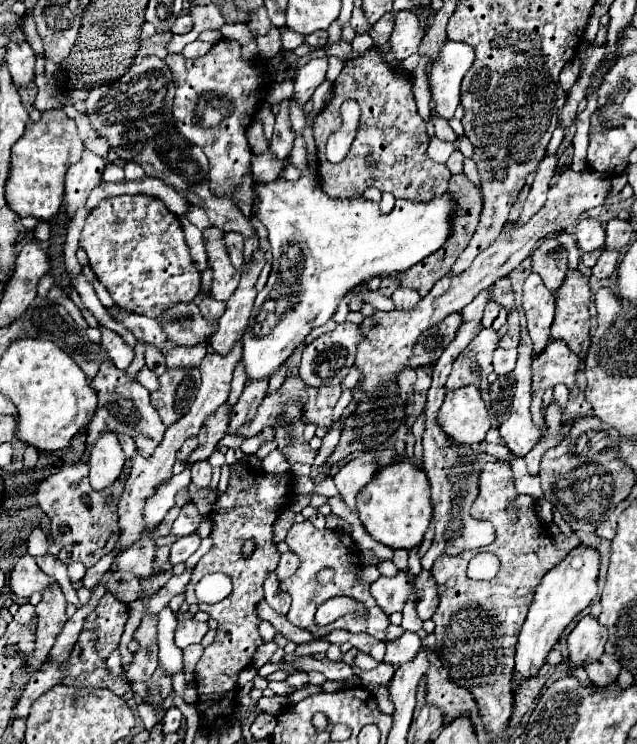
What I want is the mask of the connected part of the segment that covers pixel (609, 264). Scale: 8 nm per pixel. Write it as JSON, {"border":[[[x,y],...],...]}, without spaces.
{"border":[[[605,249],[597,261],[597,265],[591,269],[595,277],[599,279],[607,279],[613,275],[613,271],[617,269],[617,263],[619,263],[619,251],[609,251]]]}

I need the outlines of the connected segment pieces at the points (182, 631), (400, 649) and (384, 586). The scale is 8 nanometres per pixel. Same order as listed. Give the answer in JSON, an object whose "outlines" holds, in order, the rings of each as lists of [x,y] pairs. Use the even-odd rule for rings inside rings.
{"outlines":[[[[181,619],[181,621],[177,621],[175,643],[177,643],[177,647],[185,649],[185,647],[189,647],[193,643],[201,643],[201,639],[205,637],[207,631],[209,631],[207,623],[199,623],[195,619],[189,619],[189,621]]],[[[405,631],[401,639],[387,643],[387,653],[383,663],[399,667],[401,663],[409,663],[409,659],[415,659],[419,649],[421,649],[421,637],[417,633]]],[[[399,573],[395,577],[379,577],[375,583],[371,583],[371,595],[375,597],[377,605],[387,613],[401,611],[405,605],[405,599],[411,593],[411,575]]]]}

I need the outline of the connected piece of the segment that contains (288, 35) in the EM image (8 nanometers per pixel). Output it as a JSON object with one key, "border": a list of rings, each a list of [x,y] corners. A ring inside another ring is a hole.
{"border":[[[283,29],[283,31],[281,31],[281,37],[283,37],[283,47],[289,49],[289,51],[293,51],[293,49],[297,49],[299,45],[305,43],[305,37],[299,35],[299,33],[295,33],[295,31],[291,31],[291,29]]]}

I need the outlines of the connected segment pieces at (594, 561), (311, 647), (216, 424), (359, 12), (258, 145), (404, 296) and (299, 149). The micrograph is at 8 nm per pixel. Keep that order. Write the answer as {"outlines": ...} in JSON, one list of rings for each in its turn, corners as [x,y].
{"outlines":[[[[577,547],[557,567],[553,567],[535,591],[535,599],[529,607],[529,615],[519,633],[515,651],[515,685],[519,687],[525,679],[531,679],[545,665],[549,651],[559,641],[563,629],[585,609],[597,595],[597,573],[599,573],[599,551]]],[[[321,639],[321,641],[311,641],[311,643],[303,643],[303,645],[297,645],[295,653],[297,655],[315,655],[315,653],[325,653],[329,649],[329,641]]],[[[223,403],[209,419],[205,419],[197,439],[199,439],[199,447],[191,453],[189,463],[195,463],[199,459],[209,459],[209,455],[215,451],[219,439],[227,433],[227,425],[229,425],[229,411],[233,409],[233,405]]],[[[353,9],[351,27],[353,27],[357,33],[367,33],[367,31],[371,29],[371,23],[365,23],[365,13],[363,13],[363,9]]],[[[253,121],[253,125],[251,125],[249,131],[247,131],[247,141],[249,141],[253,153],[265,153],[265,151],[267,151],[269,143],[267,143],[267,139],[265,139],[265,135],[263,135],[263,125],[261,125],[261,121]]],[[[397,287],[391,295],[391,299],[395,301],[397,309],[411,309],[419,303],[419,293],[413,287]]],[[[297,135],[295,137],[295,143],[291,147],[291,155],[289,155],[289,161],[293,165],[297,165],[301,171],[307,169],[307,149],[305,149],[305,141],[303,141],[303,135]]]]}

